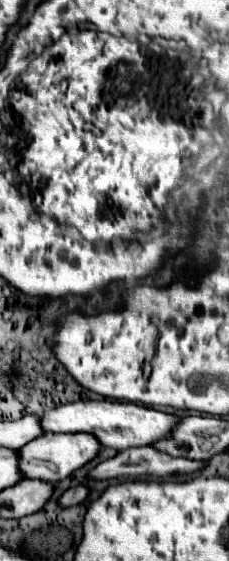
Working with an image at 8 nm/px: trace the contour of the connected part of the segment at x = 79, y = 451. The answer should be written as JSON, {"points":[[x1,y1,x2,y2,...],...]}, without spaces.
{"points":[[45,433,21,449,21,471,27,479,45,479,57,483,93,461,99,451,101,443,91,433]]}

